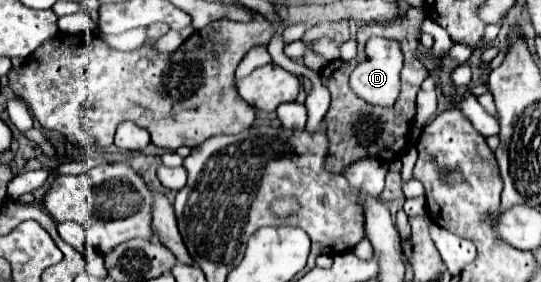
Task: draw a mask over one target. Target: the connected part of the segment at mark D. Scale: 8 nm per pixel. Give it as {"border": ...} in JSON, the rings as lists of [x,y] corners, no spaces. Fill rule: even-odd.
{"border":[[[371,36],[365,46],[365,60],[351,72],[351,90],[365,102],[373,106],[393,106],[399,96],[399,74],[403,68],[403,52],[397,40]]]}

